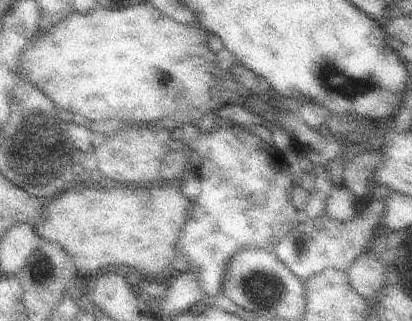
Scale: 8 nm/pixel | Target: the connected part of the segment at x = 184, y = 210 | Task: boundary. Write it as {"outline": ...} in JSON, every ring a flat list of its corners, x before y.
{"outline":[[68,186,64,192,60,192,56,198,44,204,42,216,32,228,40,236,42,242,54,242,64,252,70,254,76,270,78,280,88,276,98,276,110,270,134,270,136,274,158,274,168,268,172,268,172,262,176,260,176,242,180,240,182,228,186,220,190,218,192,202,182,194,180,186]]}

